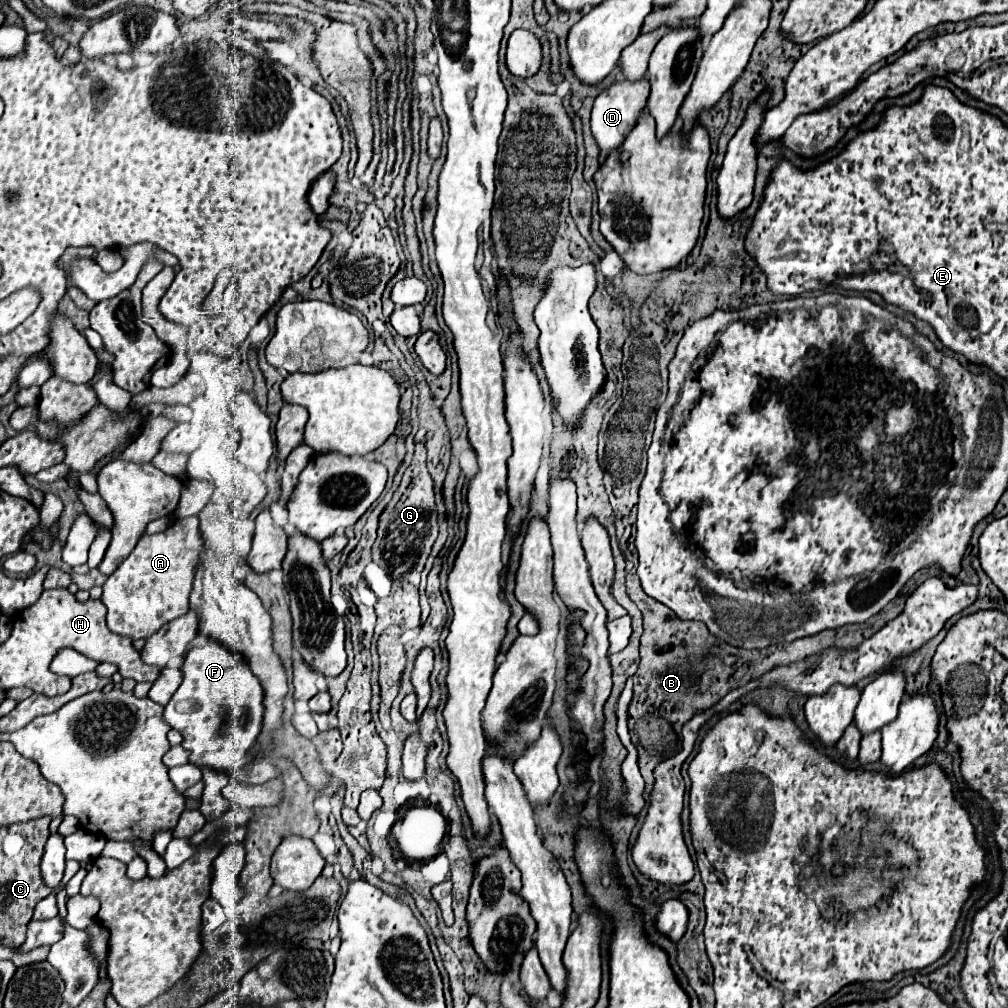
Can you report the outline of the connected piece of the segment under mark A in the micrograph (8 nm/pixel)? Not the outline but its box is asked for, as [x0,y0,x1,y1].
[100,516,206,640]

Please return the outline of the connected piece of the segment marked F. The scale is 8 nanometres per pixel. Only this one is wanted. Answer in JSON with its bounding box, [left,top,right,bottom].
[164,642,264,797]

